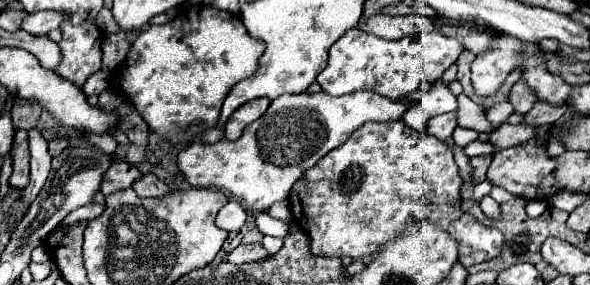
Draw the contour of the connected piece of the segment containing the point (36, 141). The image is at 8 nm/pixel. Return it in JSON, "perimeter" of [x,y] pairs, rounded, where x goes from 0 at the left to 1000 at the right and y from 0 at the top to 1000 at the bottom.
{"perimeter":[[[51,453],[47,467],[51,467],[51,642],[27,705],[31,712],[44,705],[51,719],[51,712],[58,712],[61,684],[68,677],[68,663],[85,607],[88,551],[81,544],[81,495],[71,481],[71,467],[64,453]]]}

